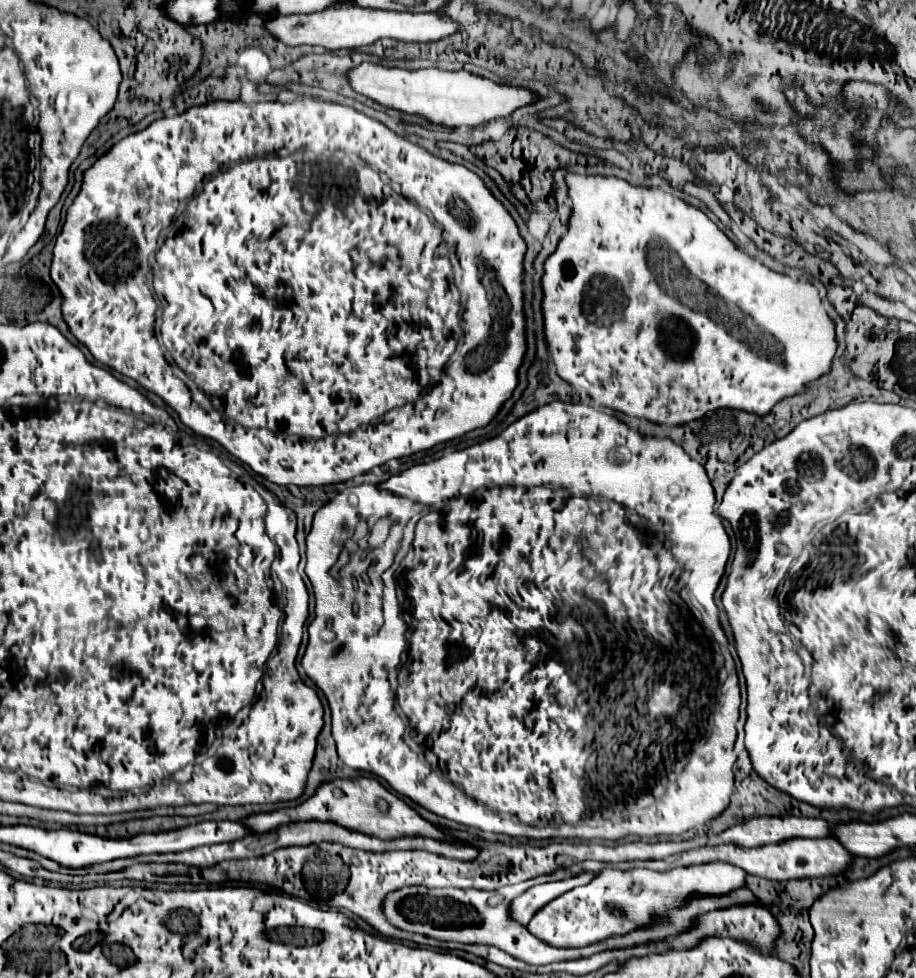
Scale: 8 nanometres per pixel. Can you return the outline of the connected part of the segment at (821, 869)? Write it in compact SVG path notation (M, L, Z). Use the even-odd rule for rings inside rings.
M794 838L784 840L782 844L768 844L758 848L734 846L734 860L730 864L770 880L790 880L790 878L810 878L810 876L828 876L840 874L850 864L850 852L840 846L834 838Z

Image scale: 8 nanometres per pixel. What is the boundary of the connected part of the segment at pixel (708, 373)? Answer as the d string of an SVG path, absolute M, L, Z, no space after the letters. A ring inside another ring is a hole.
M566 174L568 192L572 200L572 216L568 222L568 234L560 240L558 250L546 260L546 274L542 278L544 288L544 326L546 340L556 364L558 374L578 390L586 392L598 404L608 406L612 410L624 412L628 416L646 418L658 424L684 424L702 418L706 412L716 408L742 408L756 414L766 414L770 408L804 388L804 384L816 380L818 376L830 370L830 362L836 352L836 336L834 324L828 318L826 310L820 304L818 288L810 280L792 280L790 276L776 274L768 270L758 260L742 254L718 228L716 224L700 210L684 204L678 196L656 190L656 188L640 188L630 186L620 178L604 178L604 176L580 176ZM654 242L664 242L664 254L658 258L650 258L654 252Z

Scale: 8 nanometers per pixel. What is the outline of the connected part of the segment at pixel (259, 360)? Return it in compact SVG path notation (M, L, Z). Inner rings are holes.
M300 98L292 102L274 100L274 102L252 102L252 104L246 104L242 100L214 100L200 106L192 106L178 116L154 120L142 132L130 134L120 142L116 142L104 156L100 156L84 172L82 188L66 212L66 222L54 244L50 278L62 295L64 322L68 324L76 340L84 344L100 364L120 372L122 376L136 380L142 388L160 396L170 408L178 412L180 420L190 430L220 442L234 458L248 464L256 474L264 476L266 480L278 486L290 486L290 484L326 486L326 484L348 482L354 476L370 472L374 466L386 464L388 460L404 458L422 450L430 450L436 444L462 438L464 434L476 428L484 428L494 420L494 416L500 412L504 402L512 396L514 388L518 386L518 368L522 366L522 360L526 354L526 316L524 316L524 292L522 292L524 254L526 254L526 242L520 236L514 218L504 208L504 204L494 198L494 194L478 174L470 172L460 164L450 164L430 154L426 148L406 140L404 136L398 136L386 124L354 110L352 106L326 102L320 98ZM348 152L362 158L368 166L374 166L380 172L384 172L394 184L414 184L414 188L410 188L410 196L414 196L414 200L406 200L406 196L398 192L392 184L378 194L364 192L360 184L356 184L354 174L348 174L348 172L354 172L348 168L344 160L344 154ZM122 184L190 184L190 190L194 190L198 184L202 186L198 194L186 200L184 212L178 218L174 218L172 208L164 208L156 216L156 212L148 212L148 200L126 202L124 200L126 196L122 196ZM424 210L432 210L434 220L444 228L444 238L448 242L456 242L460 266L464 270L458 282L460 290L454 286L454 266L450 260L452 250L442 238L442 228ZM164 232L166 232L164 246L156 252L156 280L154 280L156 298L154 298L152 290L146 284L146 272L150 272L148 254L156 250L158 246L156 240ZM156 300L162 310L160 334L162 334L164 350L152 332ZM460 308L464 316L466 336L464 336L464 342L458 346L458 340L462 336L462 326L458 316ZM174 366L184 370L196 382L196 386L212 400L214 408L220 412L220 422L216 422L218 420L216 416L192 404L190 390L184 386L180 378L174 376Z

